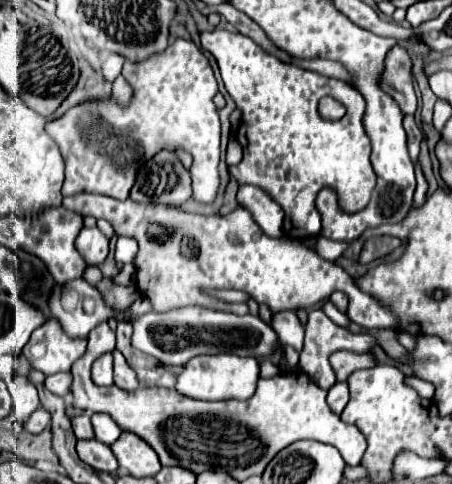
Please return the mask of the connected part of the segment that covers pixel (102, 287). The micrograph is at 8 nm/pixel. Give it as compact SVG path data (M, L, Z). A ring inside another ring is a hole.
M103 277L95 285L95 289L101 293L105 305L111 307L113 311L129 311L131 303L135 301L135 287L133 285L123 287L123 285L113 283L113 279L109 279L109 277Z

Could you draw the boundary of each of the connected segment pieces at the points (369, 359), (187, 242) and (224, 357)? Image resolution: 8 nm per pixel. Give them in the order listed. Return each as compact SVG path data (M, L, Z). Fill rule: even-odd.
M335 351L333 355L329 355L329 363L335 371L337 381L347 381L347 377L357 369L367 369L367 367L377 365L377 361L371 353L355 355L355 353L349 353L349 351Z
M79 193L63 199L63 207L79 213L79 215L93 215L107 219L117 235L127 235L139 241L139 253L137 253L137 285L143 295L147 295L153 303L153 311L169 311L175 307L183 305L205 305L217 309L217 301L203 295L201 291L211 287L211 289L239 289L249 293L257 303L269 305L271 311L285 311L285 309L305 309L305 307L315 307L323 299L329 299L333 291L343 291L347 293L349 304L347 316L351 321L355 321L367 329L395 328L395 317L385 311L371 295L363 293L357 289L353 279L335 263L321 259L313 249L301 245L299 241L291 239L271 239L255 227L255 221L243 207L237 207L233 213L221 217L221 215L197 215L197 213L187 213L177 207L167 207L167 205L139 205L131 199L127 201L117 201L107 195L95 195L95 193Z
M231 353L197 355L179 373L175 389L187 397L195 397L201 401L225 401L225 399L245 401L253 397L257 379L259 379L259 361L255 357L239 357Z

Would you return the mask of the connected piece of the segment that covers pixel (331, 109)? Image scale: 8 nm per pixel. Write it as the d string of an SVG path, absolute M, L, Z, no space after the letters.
M323 97L323 99L319 101L319 115L321 115L323 119L337 121L337 119L341 119L341 117L345 115L345 107L343 107L339 101L331 99L331 97Z

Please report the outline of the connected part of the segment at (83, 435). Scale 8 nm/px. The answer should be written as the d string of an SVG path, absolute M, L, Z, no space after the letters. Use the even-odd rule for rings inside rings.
M75 415L71 419L73 431L77 435L77 439L93 439L93 429L91 429L91 421L89 415Z

